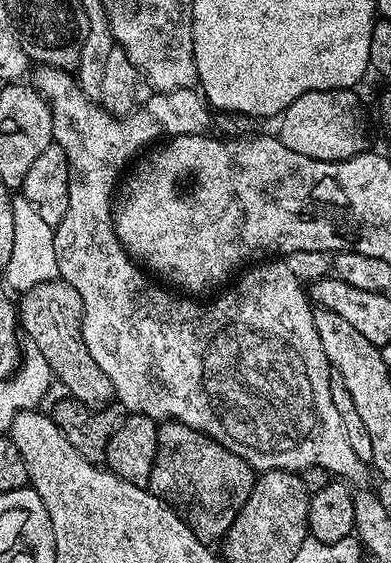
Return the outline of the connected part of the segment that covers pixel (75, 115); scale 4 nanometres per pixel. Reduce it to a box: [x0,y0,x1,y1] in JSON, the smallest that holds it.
[30,67,369,483]

